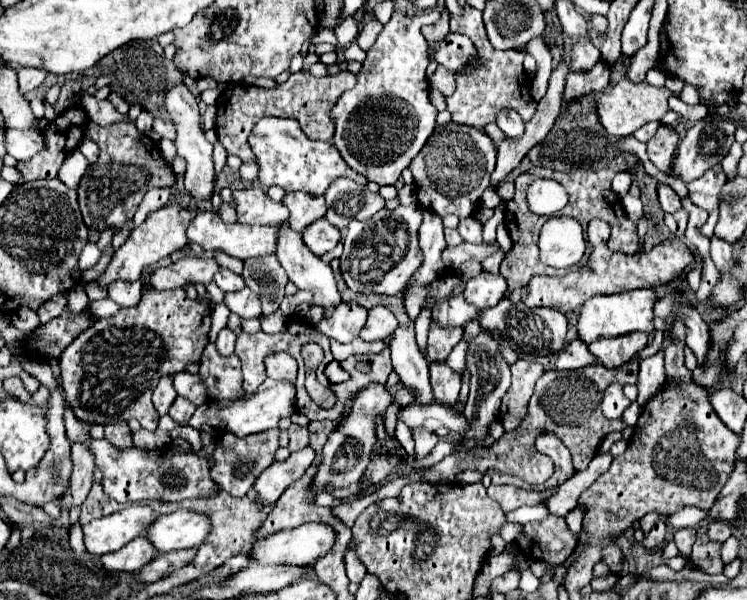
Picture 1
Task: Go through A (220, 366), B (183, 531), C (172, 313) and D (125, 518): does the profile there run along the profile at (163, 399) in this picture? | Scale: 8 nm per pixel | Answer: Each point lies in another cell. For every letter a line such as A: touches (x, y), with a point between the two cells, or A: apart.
A: apart
B: apart
C: touches (152, 392)
D: apart

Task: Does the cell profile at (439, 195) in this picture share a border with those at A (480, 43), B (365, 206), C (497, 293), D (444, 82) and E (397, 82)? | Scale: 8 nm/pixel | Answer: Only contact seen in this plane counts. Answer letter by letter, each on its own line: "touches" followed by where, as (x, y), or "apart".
A: touches (465, 124)
B: apart
C: apart
D: apart
E: touches (423, 145)

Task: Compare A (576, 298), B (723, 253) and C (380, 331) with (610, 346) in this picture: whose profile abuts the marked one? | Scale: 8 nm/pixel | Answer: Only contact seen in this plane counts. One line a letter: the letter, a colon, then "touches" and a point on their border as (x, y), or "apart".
A: apart
B: apart
C: apart

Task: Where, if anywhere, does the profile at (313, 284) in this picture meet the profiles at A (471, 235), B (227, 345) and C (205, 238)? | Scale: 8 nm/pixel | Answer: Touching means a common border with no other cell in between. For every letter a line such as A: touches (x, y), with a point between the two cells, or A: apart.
A: apart
B: apart
C: touches (276, 240)

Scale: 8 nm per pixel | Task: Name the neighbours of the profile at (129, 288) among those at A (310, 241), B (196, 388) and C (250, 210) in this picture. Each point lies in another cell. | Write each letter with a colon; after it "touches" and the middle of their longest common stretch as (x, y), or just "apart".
A: apart
B: apart
C: apart

